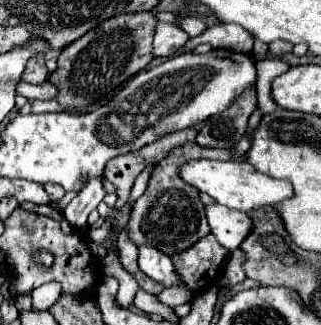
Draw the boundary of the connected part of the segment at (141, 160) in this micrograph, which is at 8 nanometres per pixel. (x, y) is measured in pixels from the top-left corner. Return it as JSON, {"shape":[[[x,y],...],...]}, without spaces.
{"shape":[[[184,129],[176,131],[172,135],[164,135],[164,139],[150,143],[142,147],[140,151],[128,153],[128,155],[118,155],[116,159],[110,159],[104,167],[104,177],[116,185],[118,189],[118,201],[116,205],[122,209],[130,197],[130,189],[134,185],[134,179],[140,175],[140,171],[150,165],[150,163],[160,163],[164,155],[168,155],[170,149],[184,145],[186,141],[194,141],[198,135],[198,129]]]}

